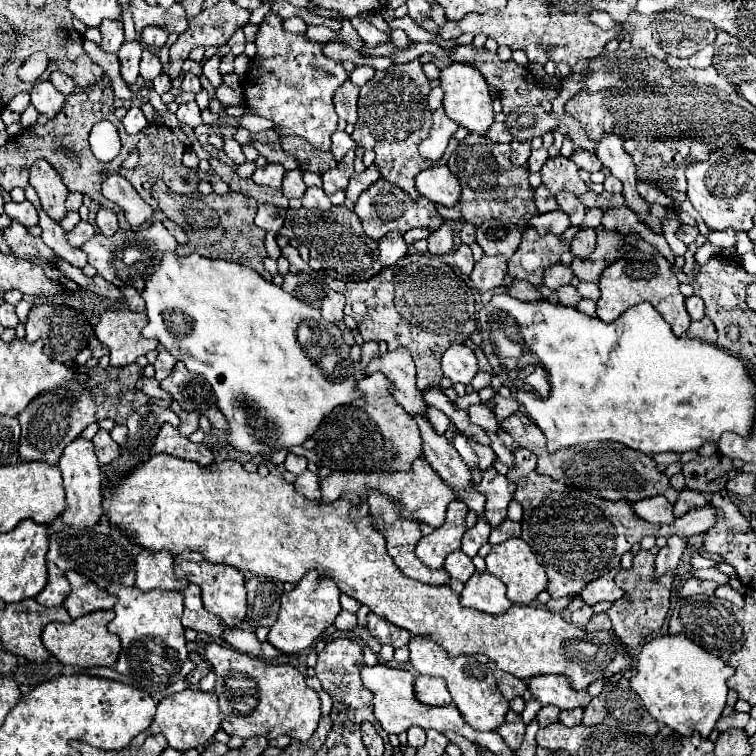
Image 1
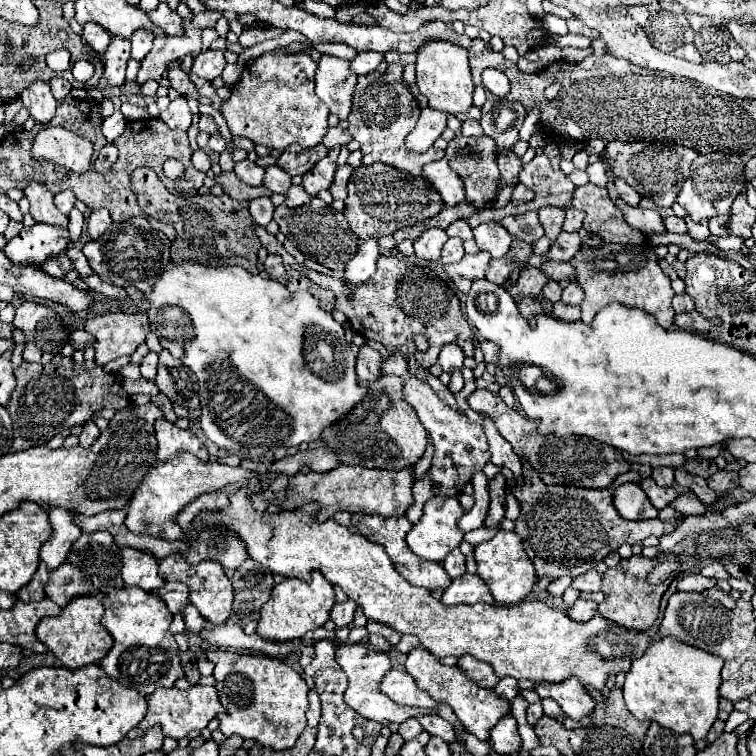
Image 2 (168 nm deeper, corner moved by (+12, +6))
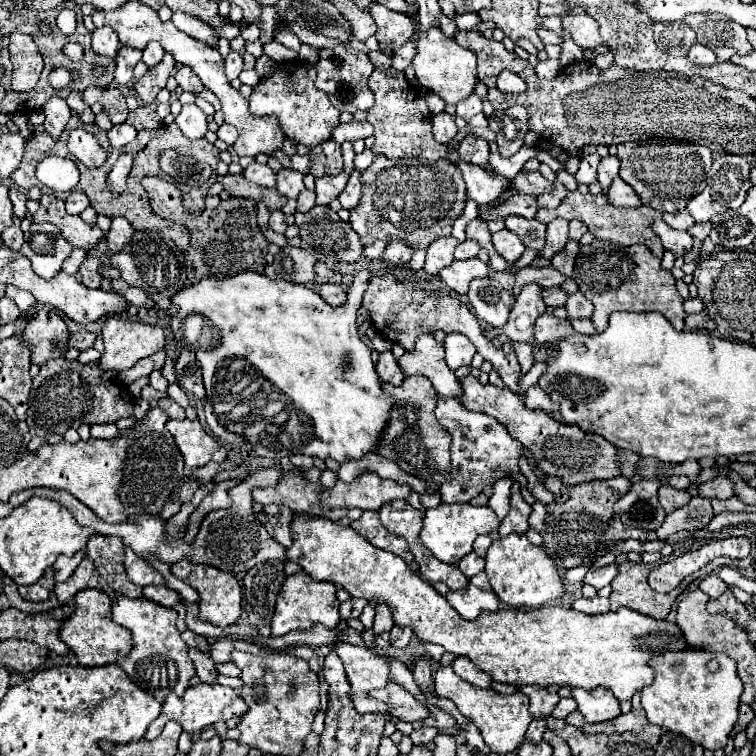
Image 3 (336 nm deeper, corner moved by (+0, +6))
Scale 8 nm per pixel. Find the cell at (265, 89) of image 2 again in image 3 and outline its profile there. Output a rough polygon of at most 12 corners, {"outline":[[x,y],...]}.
{"outline":[[280,64],[248,108],[288,140],[330,140],[340,110],[314,86],[316,66]]}

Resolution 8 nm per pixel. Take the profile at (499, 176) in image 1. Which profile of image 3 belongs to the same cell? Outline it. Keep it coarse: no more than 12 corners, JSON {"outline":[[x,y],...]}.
{"outline":[[468,134],[458,148],[460,160],[492,172],[488,142]]}

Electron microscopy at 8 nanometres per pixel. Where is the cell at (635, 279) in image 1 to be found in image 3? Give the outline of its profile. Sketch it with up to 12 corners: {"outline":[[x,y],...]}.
{"outline":[[580,246],[572,280],[594,304],[614,310],[660,312],[684,330],[672,272],[650,248]]}

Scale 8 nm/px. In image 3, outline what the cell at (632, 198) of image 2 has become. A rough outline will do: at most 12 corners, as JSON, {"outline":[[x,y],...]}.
{"outline":[[620,176],[606,192],[608,202],[640,208],[640,196]]}

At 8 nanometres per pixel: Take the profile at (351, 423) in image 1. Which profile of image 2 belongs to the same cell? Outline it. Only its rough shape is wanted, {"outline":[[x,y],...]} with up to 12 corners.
{"outline":[[380,376],[326,428],[342,464],[414,468],[428,434]]}

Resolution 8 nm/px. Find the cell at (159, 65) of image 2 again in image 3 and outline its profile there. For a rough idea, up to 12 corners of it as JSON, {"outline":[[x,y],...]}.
{"outline":[[166,52],[134,84],[142,102],[156,100],[174,72],[174,56]]}

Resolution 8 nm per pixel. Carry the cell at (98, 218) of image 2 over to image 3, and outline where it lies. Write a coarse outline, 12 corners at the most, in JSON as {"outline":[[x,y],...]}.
{"outline":[[114,216],[106,232],[110,252],[130,242],[134,228],[126,218]]}

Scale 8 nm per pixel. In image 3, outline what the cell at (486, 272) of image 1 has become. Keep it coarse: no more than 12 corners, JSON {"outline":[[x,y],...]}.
{"outline":[[480,258],[454,260],[440,270],[446,286],[458,294],[468,292],[474,278],[488,278],[492,268]]}

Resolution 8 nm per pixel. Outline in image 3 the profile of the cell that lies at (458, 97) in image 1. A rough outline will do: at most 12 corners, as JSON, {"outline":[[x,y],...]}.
{"outline":[[430,28],[416,40],[420,86],[446,104],[478,82],[476,54]]}

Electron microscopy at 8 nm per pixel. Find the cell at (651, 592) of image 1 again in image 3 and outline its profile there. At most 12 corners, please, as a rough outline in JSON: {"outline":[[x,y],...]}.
{"outline":[[652,564],[618,566],[612,606],[664,620],[680,592],[648,584]]}

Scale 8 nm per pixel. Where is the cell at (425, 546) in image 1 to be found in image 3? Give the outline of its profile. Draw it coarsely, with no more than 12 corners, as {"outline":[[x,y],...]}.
{"outline":[[488,506],[428,508],[422,544],[458,564],[480,534],[498,530]]}

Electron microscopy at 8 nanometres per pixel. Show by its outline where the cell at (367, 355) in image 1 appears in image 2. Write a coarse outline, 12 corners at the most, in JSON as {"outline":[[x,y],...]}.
{"outline":[[368,344],[360,348],[356,372],[360,380],[382,376],[382,356]]}

